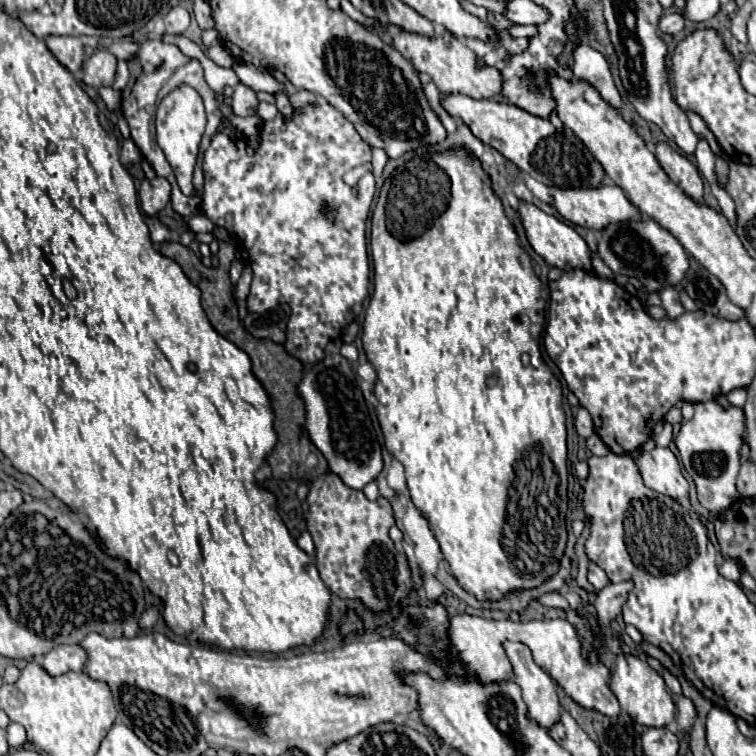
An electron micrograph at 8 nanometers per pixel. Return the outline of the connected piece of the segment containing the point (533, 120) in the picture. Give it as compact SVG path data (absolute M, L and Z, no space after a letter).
M450 94L444 100L444 108L450 116L460 118L476 138L484 144L496 148L502 156L514 162L522 172L530 174L534 180L546 186L558 188L598 188L606 172L600 162L590 154L590 150L574 136L572 130L554 128L548 118L534 116L514 104L494 102L494 100L474 100L464 94Z

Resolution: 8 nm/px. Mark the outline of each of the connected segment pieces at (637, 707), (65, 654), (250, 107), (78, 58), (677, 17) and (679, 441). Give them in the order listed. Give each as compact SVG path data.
M622 654L622 656L616 658L616 666L614 666L614 672L612 672L612 678L610 678L610 690L612 690L614 696L618 698L622 710L626 710L628 716L630 716L636 724L662 728L662 726L670 726L672 720L674 720L674 716L676 716L674 700L672 700L672 696L668 694L662 676L656 674L656 672L648 666L648 662L640 660L638 656Z
M80 644L72 646L56 646L52 652L48 652L40 662L44 664L46 672L52 676L60 676L64 672L82 672L86 666L88 654Z
M238 84L232 94L234 114L236 116L252 116L252 114L256 114L256 106L258 106L258 98L256 98L254 90L250 90L244 84Z
M48 36L46 46L56 56L60 64L64 64L70 72L82 68L84 62L84 44L80 38L74 36Z
M674 12L674 14L664 14L662 18L660 18L660 30L662 32L666 32L666 34L678 34L678 32L682 32L682 28L684 28L684 16L682 14L678 14L678 12Z
M716 400L694 404L694 416L682 420L682 428L676 436L676 448L684 470L692 476L696 484L698 500L704 508L712 512L724 512L732 500L738 498L736 476L740 470L740 446L744 436L744 412L742 408L730 406L720 408Z

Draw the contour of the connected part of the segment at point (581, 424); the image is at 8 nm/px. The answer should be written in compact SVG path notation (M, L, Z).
M580 408L580 410L578 410L574 426L576 426L576 432L578 432L582 438L588 438L588 436L591 436L594 433L592 418L584 408Z

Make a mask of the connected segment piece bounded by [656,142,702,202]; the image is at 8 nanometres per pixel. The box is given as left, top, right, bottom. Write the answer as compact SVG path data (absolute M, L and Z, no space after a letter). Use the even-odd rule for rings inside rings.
M658 142L656 158L664 172L672 178L672 182L676 182L696 202L702 202L702 178L698 174L698 168L688 156L676 152L668 142Z

